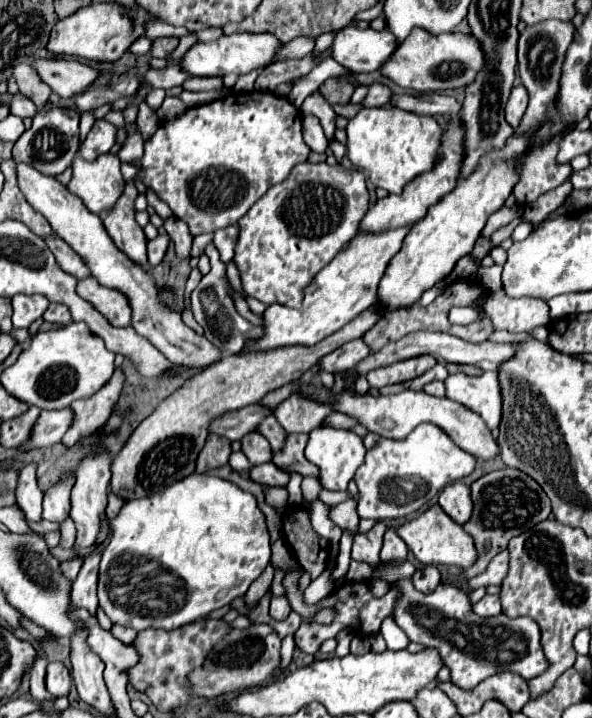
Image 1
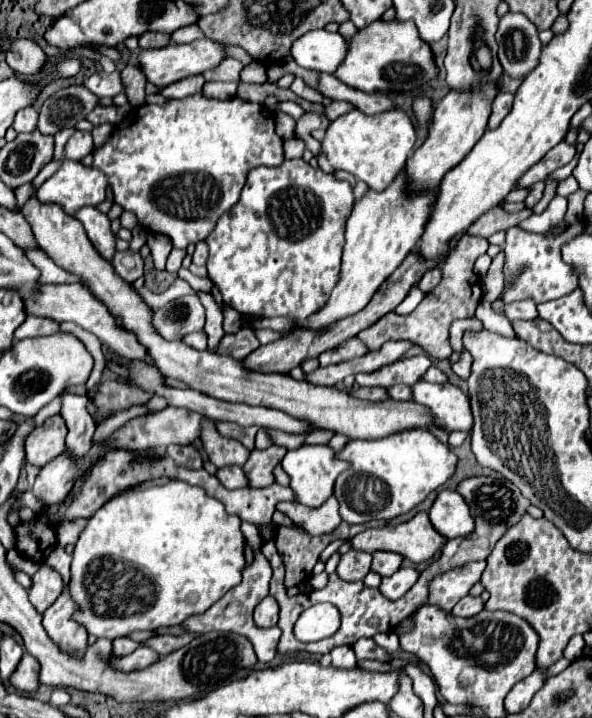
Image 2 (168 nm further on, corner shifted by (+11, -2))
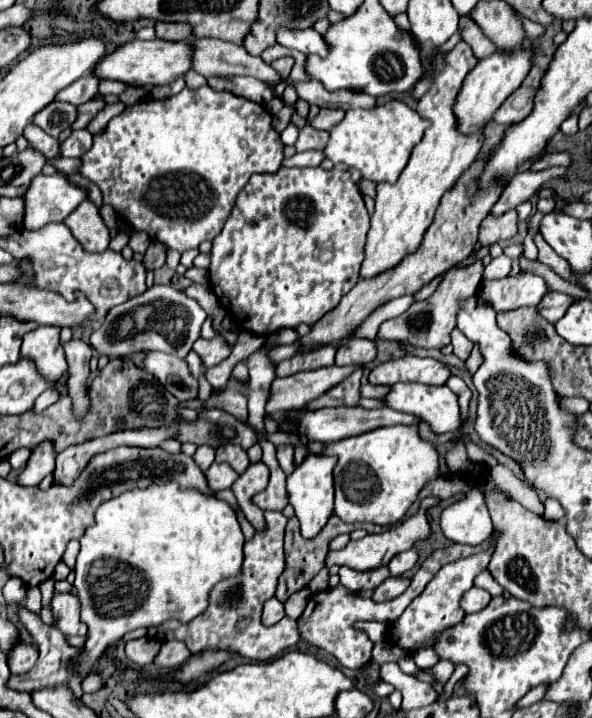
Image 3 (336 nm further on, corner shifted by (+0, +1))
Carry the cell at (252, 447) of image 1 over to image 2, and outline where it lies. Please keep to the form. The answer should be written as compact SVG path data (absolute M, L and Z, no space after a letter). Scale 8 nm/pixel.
M204 423L204 431L200 433L200 441L204 445L204 451L216 467L226 467L226 465L244 465L248 461L250 451L242 445L236 443L234 439L226 439L218 435L216 427L212 423Z

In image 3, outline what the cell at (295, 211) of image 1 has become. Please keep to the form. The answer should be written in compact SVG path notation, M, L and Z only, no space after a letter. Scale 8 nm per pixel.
M315 166L315 168L281 168L279 172L273 172L273 174L255 174L255 176L251 176L251 180L245 184L243 192L239 194L239 200L237 200L227 224L223 226L219 236L215 236L215 240L213 240L211 266L209 266L211 288L217 294L223 308L231 310L231 314L235 316L237 326L243 328L243 330L249 330L253 334L273 334L273 332L277 332L281 328L295 328L301 322L311 326L325 312L335 308L339 304L339 300L359 280L359 268L361 268L361 262L363 262L363 248L365 248L367 232L369 232L369 212L365 208L361 192L359 192L359 188L353 182L349 172L323 170L321 166Z

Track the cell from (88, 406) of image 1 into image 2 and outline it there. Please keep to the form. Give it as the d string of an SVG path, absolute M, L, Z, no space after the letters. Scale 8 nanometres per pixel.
M60 415L46 419L40 427L36 427L26 437L26 463L44 467L54 457L64 451L64 437L66 437L66 423Z

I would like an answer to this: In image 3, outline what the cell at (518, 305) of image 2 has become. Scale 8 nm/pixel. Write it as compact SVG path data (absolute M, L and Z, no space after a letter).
M547 292L545 296L543 296L543 300L537 304L537 312L545 318L545 320L549 320L551 324L555 324L563 314L565 314L565 310L569 308L569 304L573 304L573 298L571 296L567 296L567 294L563 294L563 292Z

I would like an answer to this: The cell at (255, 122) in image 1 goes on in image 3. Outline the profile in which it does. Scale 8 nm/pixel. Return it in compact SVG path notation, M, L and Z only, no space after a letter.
M201 86L197 90L183 88L177 96L171 96L171 98L165 98L165 100L153 100L151 98L151 100L137 102L133 106L127 106L119 116L115 116L107 124L105 132L101 132L93 138L93 148L85 156L81 156L83 166L81 166L79 174L85 176L87 180L95 182L101 188L103 202L111 204L115 208L115 212L119 212L131 224L133 230L145 230L151 236L151 240L157 240L157 242L161 242L169 248L175 248L177 252L185 252L185 250L197 248L205 240L213 240L219 234L219 230L223 228L223 224L227 222L227 216L233 210L239 192L243 190L243 186L247 184L251 174L255 174L255 172L277 172L283 164L283 158L285 158L283 156L283 142L279 138L279 132L273 128L271 112L263 104L251 102L251 100L235 96L231 92L217 92L209 86Z

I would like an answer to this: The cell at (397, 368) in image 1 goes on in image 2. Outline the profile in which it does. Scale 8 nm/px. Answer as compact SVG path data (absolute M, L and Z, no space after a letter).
M426 355L402 357L374 373L358 373L356 383L362 387L392 387L394 383L414 385L424 377L424 371L428 371L430 365L432 361Z

